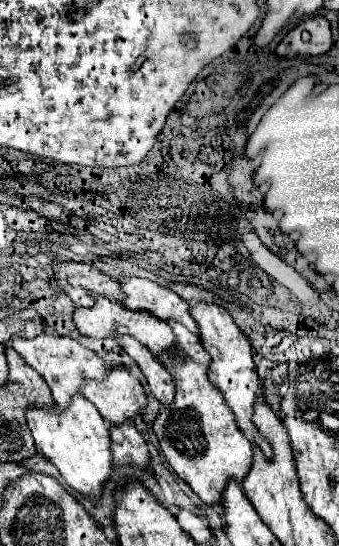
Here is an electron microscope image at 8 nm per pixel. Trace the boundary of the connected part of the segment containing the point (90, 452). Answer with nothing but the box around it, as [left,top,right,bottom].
[25,394,113,500]

